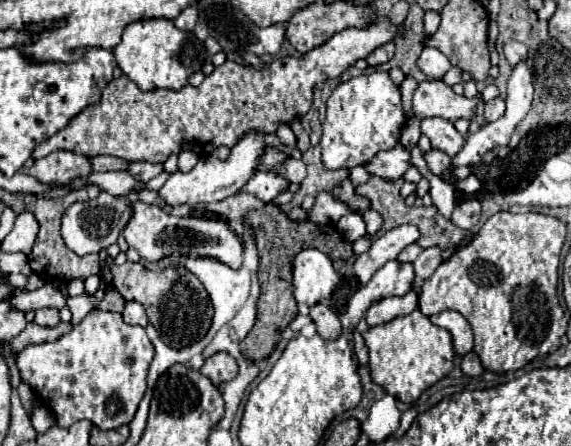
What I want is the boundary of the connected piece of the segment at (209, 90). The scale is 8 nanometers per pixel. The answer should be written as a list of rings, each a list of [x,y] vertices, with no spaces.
[[[375,16],[365,28],[347,28],[335,34],[325,46],[317,46],[299,58],[281,58],[265,64],[263,70],[241,66],[237,62],[225,62],[205,76],[203,84],[185,90],[151,90],[141,92],[133,80],[125,74],[113,78],[97,104],[83,108],[57,136],[39,144],[33,150],[33,160],[43,158],[55,150],[69,150],[87,158],[97,154],[109,154],[125,158],[127,162],[165,162],[169,154],[191,150],[197,156],[209,156],[217,146],[233,146],[245,130],[269,130],[275,132],[279,122],[289,124],[311,108],[313,86],[327,78],[337,78],[343,70],[357,60],[367,58],[375,48],[393,42],[403,36],[407,28],[393,24],[385,16]]]

